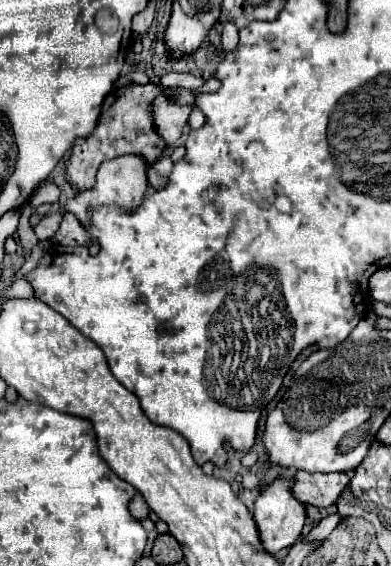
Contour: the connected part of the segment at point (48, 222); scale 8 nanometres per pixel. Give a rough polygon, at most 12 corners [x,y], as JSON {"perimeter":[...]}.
{"perimeter":[[62,211],[42,217],[34,227],[36,237],[52,239],[60,227]]}

